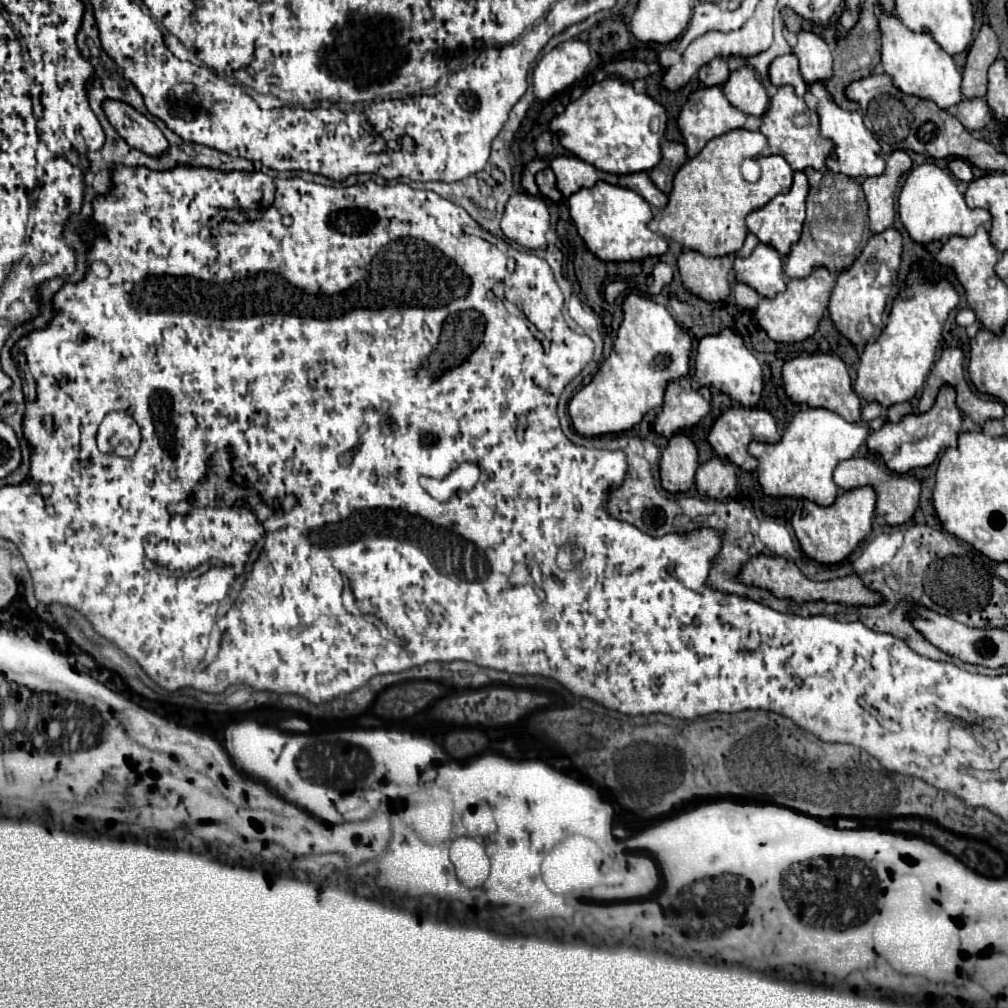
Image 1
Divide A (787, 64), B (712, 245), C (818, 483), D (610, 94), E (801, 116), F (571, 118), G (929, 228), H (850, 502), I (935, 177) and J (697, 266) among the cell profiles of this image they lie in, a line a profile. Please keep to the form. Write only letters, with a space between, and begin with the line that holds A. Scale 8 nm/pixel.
A
B
C
D F
E
G I
H
J

